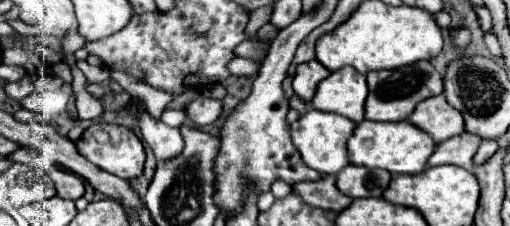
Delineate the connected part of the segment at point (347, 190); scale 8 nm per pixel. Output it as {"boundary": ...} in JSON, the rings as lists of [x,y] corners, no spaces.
{"boundary":[[[348,165],[338,173],[336,187],[344,195],[350,195],[352,199],[380,197],[382,191],[388,187],[390,177],[392,175],[388,171],[382,171],[382,169],[368,169],[368,167]]]}

